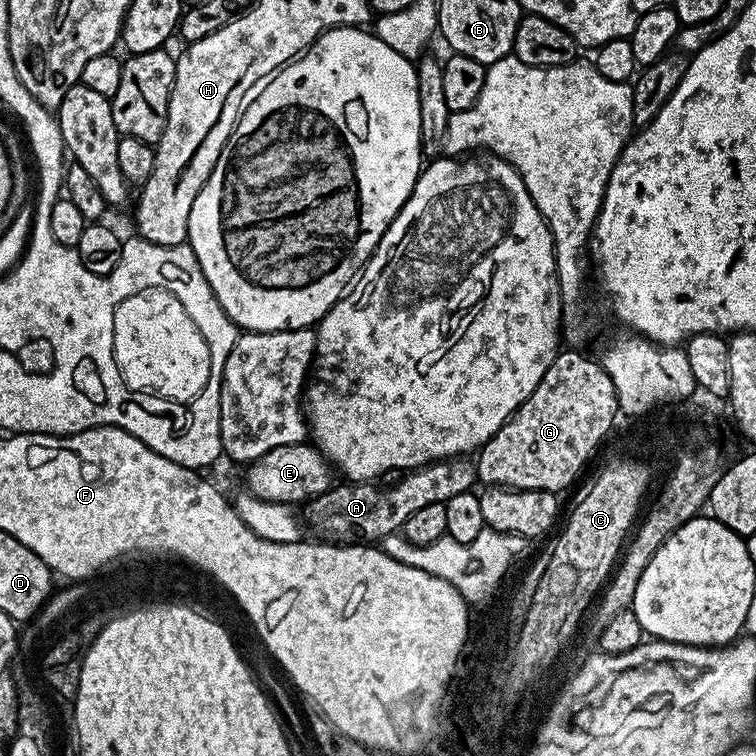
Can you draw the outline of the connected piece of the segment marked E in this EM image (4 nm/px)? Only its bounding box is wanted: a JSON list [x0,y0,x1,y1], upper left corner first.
[246,442,334,506]

